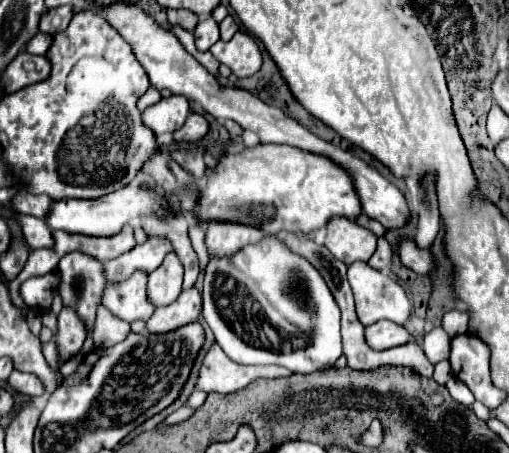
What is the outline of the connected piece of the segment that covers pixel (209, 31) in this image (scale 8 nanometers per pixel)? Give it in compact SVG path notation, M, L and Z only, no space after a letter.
M209 16L209 18L203 18L197 28L193 30L195 34L195 44L197 48L203 52L203 50L209 50L217 40L219 40L219 24Z

